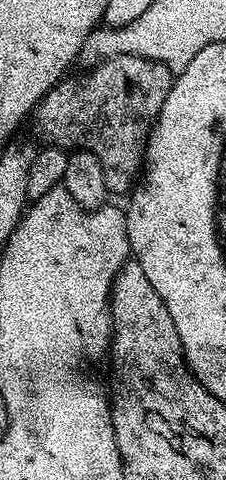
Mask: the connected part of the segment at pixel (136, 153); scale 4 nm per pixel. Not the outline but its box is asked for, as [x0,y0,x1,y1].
[34,57,172,194]

